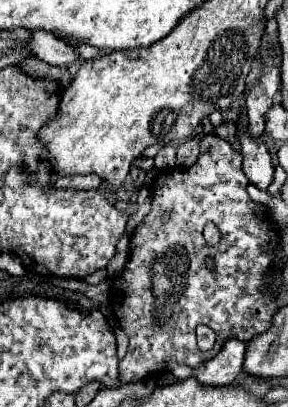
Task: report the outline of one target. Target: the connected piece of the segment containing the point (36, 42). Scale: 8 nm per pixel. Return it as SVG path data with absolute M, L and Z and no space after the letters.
M36 29L30 33L28 41L26 41L28 49L32 49L42 61L50 63L50 65L64 65L68 67L70 63L78 61L78 53L76 49L72 49L70 45L66 45L64 41L56 39L52 33L44 33L42 29Z

